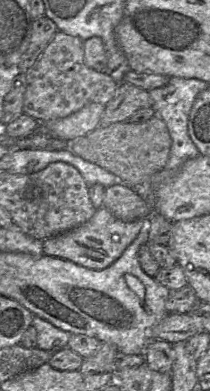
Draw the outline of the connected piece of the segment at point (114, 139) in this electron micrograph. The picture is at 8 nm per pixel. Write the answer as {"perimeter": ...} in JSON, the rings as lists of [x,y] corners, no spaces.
{"perimeter":[[[154,116],[143,123],[124,121],[106,127],[98,126],[84,136],[66,141],[65,146],[65,150],[109,171],[123,181],[122,185],[128,185],[130,187],[149,181],[154,174],[164,169],[168,161],[170,148],[171,137],[168,128],[165,122],[158,116]]]}

